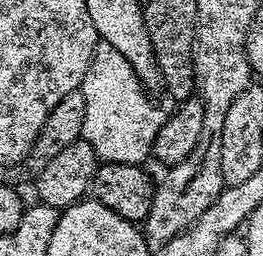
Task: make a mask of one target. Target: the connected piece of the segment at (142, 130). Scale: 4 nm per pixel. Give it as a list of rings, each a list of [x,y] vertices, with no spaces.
[[[111,48],[97,49],[82,87],[86,112],[82,120],[83,141],[94,148],[100,162],[144,164],[149,161],[152,144],[162,121],[162,114],[152,107],[149,91],[138,80],[134,68],[122,56],[122,52]]]

